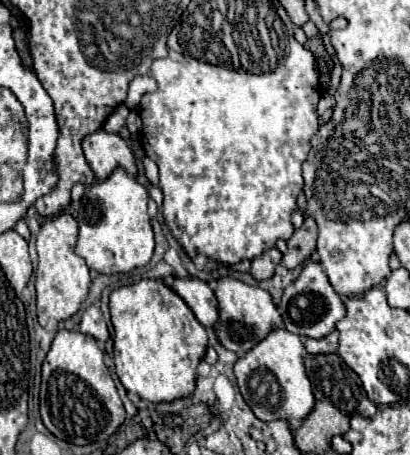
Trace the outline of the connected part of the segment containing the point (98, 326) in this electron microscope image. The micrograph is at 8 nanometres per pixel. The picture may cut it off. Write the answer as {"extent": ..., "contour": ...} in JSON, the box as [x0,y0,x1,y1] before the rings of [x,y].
{"extent":[79,305,109,343],"contour":[[[91,305],[89,309],[85,309],[85,313],[81,317],[81,323],[79,323],[79,329],[81,329],[81,333],[91,335],[91,337],[95,337],[101,343],[105,343],[109,339],[107,323],[105,323],[101,311],[95,305]]]}

